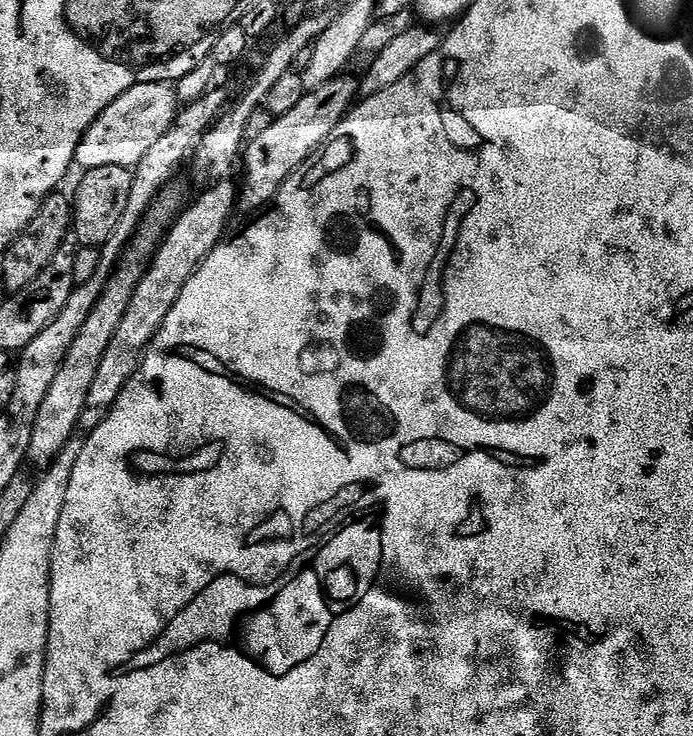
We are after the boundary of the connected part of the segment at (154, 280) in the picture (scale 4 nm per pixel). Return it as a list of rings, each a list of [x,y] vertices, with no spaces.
[[[228,178],[219,179],[215,184],[201,191],[204,193],[189,207],[187,205],[172,222],[155,255],[149,261],[142,282],[138,284],[138,289],[134,290],[133,298],[130,298],[129,309],[126,310],[126,314],[122,314],[122,322],[118,322],[118,330],[114,330],[114,337],[110,338],[110,346],[106,346],[105,357],[98,365],[94,383],[90,386],[90,394],[86,394],[86,406],[82,406],[82,418],[80,419],[80,428],[85,433],[94,431],[106,418],[106,414],[110,414],[114,402],[118,402],[118,394],[122,394],[126,382],[130,382],[130,378],[140,368],[148,346],[156,336],[156,332],[160,329],[167,314],[173,309],[174,302],[181,296],[186,282],[197,271],[209,253],[216,248],[216,245],[225,239],[226,233],[229,231],[229,229],[227,230],[228,219],[231,218],[232,211],[235,213],[238,208],[238,188],[235,183],[232,185],[230,181],[231,179]]]

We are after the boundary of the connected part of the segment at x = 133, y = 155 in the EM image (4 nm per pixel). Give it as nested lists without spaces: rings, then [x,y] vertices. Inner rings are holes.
[[[171,83],[139,84],[126,90],[126,94],[122,94],[113,104],[106,106],[106,110],[90,126],[90,130],[84,135],[76,151],[76,164],[79,167],[82,166],[81,169],[84,170],[98,166],[135,168],[138,162],[142,162],[144,155],[158,143],[158,138],[162,138],[162,134],[166,134],[166,130],[170,130],[177,111],[178,97],[176,89]]]

